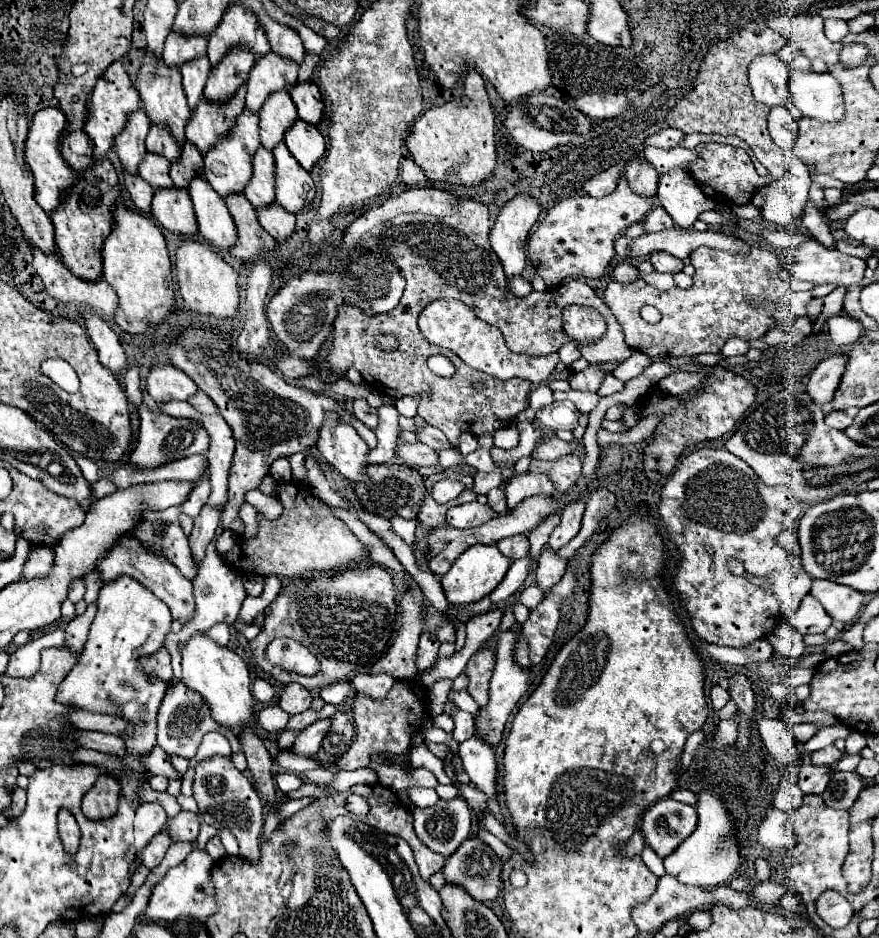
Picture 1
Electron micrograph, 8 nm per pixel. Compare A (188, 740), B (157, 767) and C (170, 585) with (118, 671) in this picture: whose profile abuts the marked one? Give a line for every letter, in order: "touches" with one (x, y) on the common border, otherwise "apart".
A: touches (157, 713)
B: touches (146, 752)
C: touches (147, 588)

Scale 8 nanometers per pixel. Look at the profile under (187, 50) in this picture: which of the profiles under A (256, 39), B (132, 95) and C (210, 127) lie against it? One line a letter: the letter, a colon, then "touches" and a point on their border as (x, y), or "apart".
A: touches (206, 46)
B: apart
C: apart

